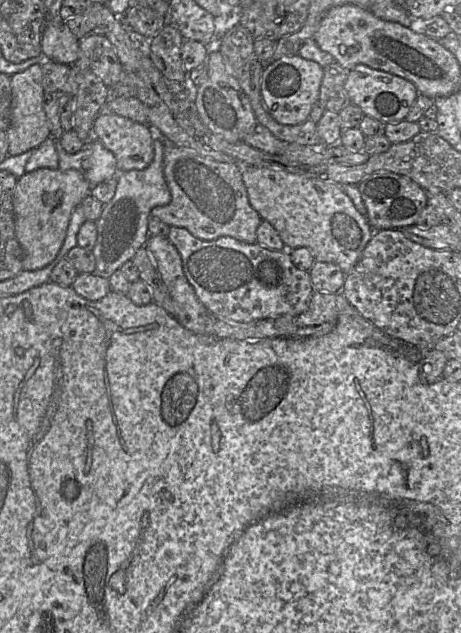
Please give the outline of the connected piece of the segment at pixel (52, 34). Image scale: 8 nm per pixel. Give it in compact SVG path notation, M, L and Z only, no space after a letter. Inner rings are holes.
M47 22L42 33L41 50L49 59L72 65L79 56L79 39L74 36L65 22L59 24Z

